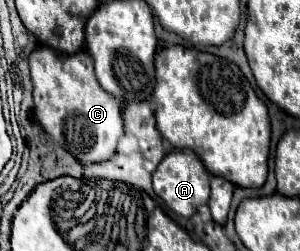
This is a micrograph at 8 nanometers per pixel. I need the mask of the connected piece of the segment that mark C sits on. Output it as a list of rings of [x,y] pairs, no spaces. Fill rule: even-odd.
[[[40,45],[30,53],[28,63],[34,85],[34,113],[44,131],[82,163],[108,161],[116,153],[116,143],[124,133],[122,113],[118,99],[96,83],[94,63],[88,51],[64,55]]]

